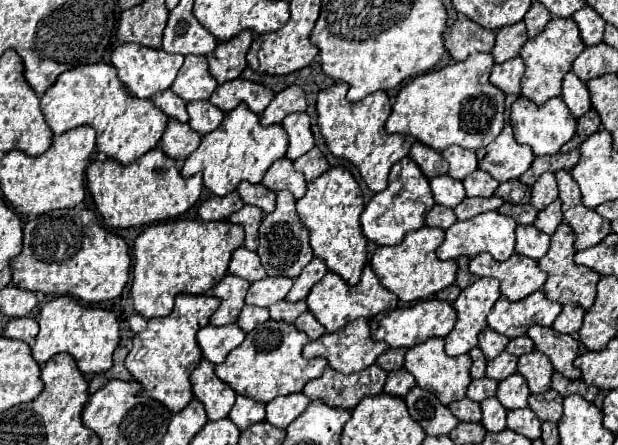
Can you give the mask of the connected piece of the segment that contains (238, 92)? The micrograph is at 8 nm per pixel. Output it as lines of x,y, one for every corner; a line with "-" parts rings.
236,78
232,82
220,84
214,90
214,94
210,96
210,102
216,108
220,108
222,112
230,112
238,104
244,102
252,112
262,114
266,110
266,106
270,104
272,96
274,96
274,92
270,88
248,82
248,80
242,80
242,78

